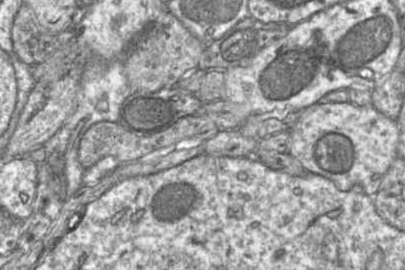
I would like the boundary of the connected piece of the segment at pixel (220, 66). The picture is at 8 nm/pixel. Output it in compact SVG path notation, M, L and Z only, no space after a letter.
M248 16L238 22L218 40L206 45L202 53L198 69L226 70L238 65L245 65L264 46L272 41L284 37L292 26L284 23L262 23L261 21Z

